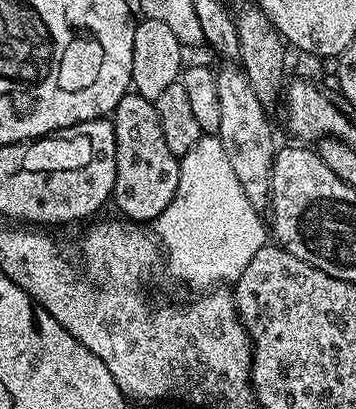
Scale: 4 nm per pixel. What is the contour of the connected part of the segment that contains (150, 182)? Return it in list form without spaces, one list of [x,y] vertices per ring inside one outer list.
[[[128,93],[121,97],[113,112],[115,124],[115,190],[113,203],[119,206],[120,216],[139,225],[158,219],[173,201],[179,180],[179,159],[169,153],[165,133],[161,133],[161,117],[157,117],[154,102]]]

